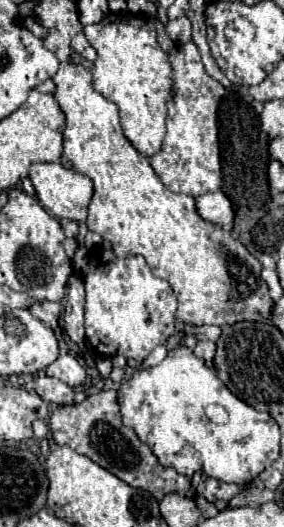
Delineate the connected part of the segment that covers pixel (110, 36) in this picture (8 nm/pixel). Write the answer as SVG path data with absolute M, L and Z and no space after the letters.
M132 16L128 20L84 26L84 34L98 52L92 70L94 90L120 108L122 130L132 146L144 156L158 154L166 134L166 104L172 100L174 80L168 54L156 42L154 22Z

